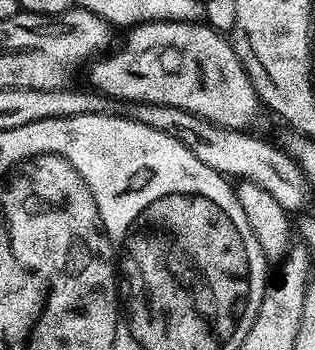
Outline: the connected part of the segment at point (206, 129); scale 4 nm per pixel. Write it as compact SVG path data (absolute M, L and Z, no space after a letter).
M75 86L65 88L53 88L52 90L36 90L34 87L26 88L26 120L27 122L40 122L41 120L55 120L56 118L72 118L80 114L104 114L105 116L123 116L132 122L140 122L152 130L160 130L160 134L168 134L176 138L204 166L212 170L221 172L227 178L235 178L247 184L255 184L263 190L268 190L272 198L278 196L278 188L294 200L298 192L290 192L290 184L282 180L282 172L274 172L273 143L265 144L258 136L249 136L251 133L246 130L238 131L236 129L222 128L212 121L206 120L196 113L190 113L186 109L178 109L172 105L158 105L145 103L129 103L124 100L117 100L99 90L92 92L81 92Z

